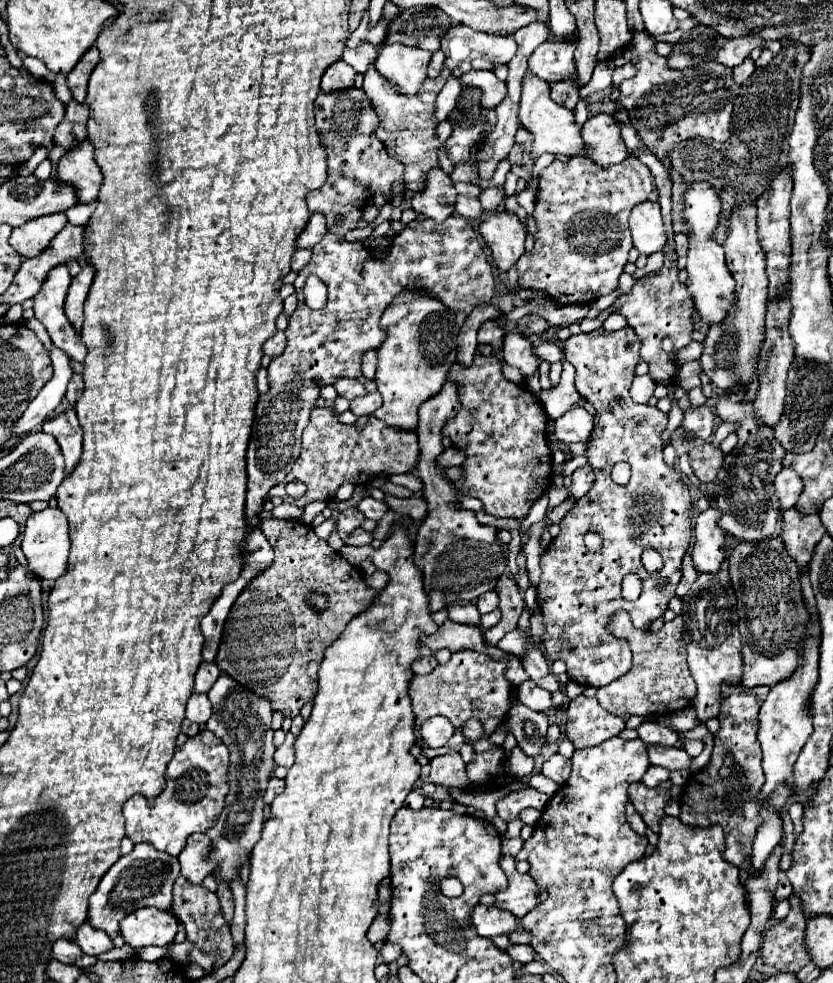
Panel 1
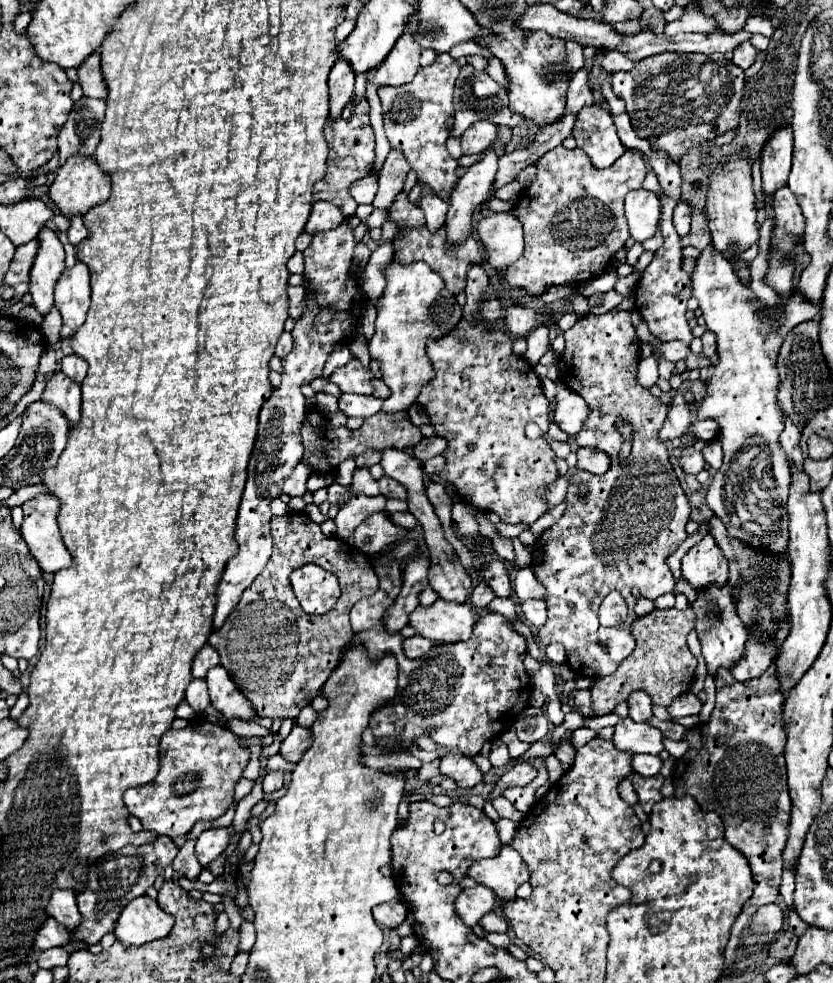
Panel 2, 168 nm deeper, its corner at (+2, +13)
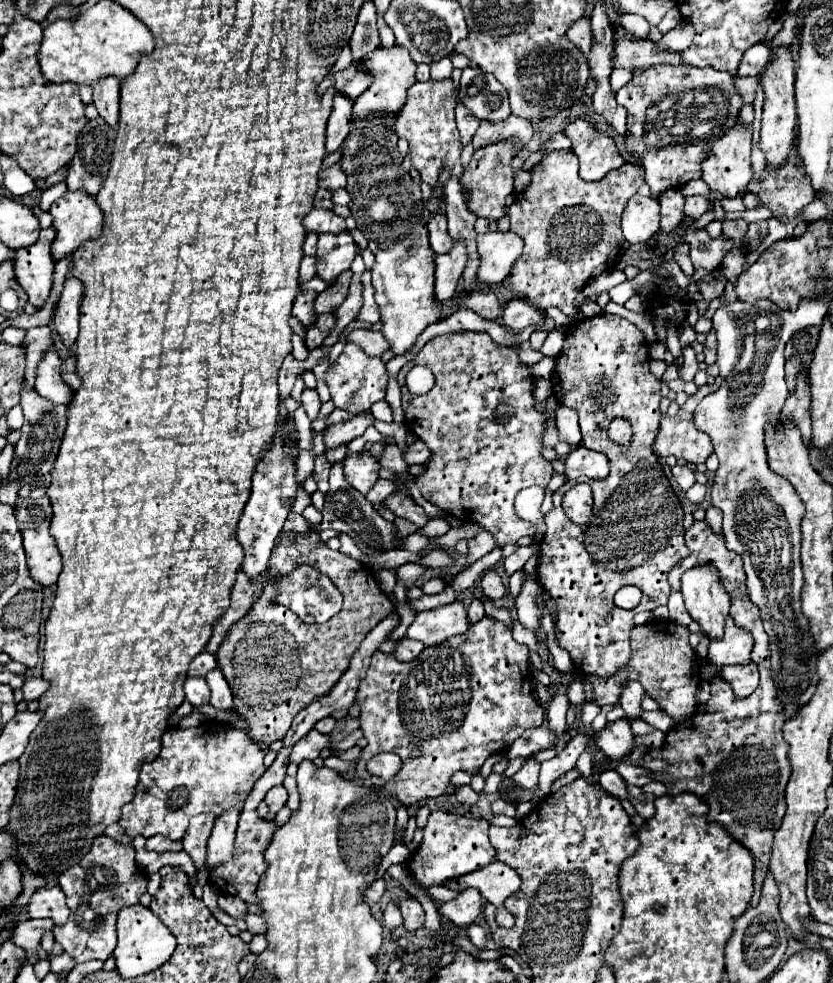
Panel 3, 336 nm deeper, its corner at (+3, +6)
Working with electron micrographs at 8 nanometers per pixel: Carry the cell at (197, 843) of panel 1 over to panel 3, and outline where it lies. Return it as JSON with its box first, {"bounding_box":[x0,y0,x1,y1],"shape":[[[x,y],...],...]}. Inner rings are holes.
{"bounding_box":[205,809,241,869],"shape":[[[229,809],[229,811],[225,811],[225,815],[221,815],[215,821],[213,833],[211,833],[209,841],[207,841],[207,859],[205,859],[205,865],[209,869],[213,869],[215,865],[221,865],[221,863],[231,859],[239,813],[241,813],[241,809]]]}

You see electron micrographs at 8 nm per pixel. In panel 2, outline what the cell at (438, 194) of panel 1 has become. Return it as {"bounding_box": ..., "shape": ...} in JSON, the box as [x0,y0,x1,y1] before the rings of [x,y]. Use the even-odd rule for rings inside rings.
{"bounding_box":[418,194,450,232],"shape":[[[424,194],[424,196],[420,196],[418,206],[426,214],[426,228],[430,232],[438,232],[444,226],[446,212],[448,212],[450,204],[446,200],[442,200],[440,196],[436,196],[436,194]]]}

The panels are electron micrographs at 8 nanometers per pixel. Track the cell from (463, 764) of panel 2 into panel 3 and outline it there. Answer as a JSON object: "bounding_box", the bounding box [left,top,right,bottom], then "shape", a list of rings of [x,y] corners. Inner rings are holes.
{"bounding_box":[455,785,479,805],"shape":[[[461,785],[461,787],[455,787],[455,799],[459,801],[459,803],[463,803],[463,805],[475,805],[477,803],[477,799],[479,799],[479,795],[471,789],[471,785]]]}

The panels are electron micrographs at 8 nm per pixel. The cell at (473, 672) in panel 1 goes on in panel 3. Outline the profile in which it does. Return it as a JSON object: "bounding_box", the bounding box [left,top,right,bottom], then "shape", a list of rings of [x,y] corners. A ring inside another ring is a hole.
{"bounding_box":[355,615,545,807],"shape":[[[487,615],[473,623],[465,635],[425,647],[411,663],[401,663],[395,655],[377,651],[371,659],[367,677],[359,685],[357,705],[361,711],[361,729],[369,743],[363,749],[363,757],[357,761],[355,773],[373,785],[379,785],[379,779],[367,771],[369,759],[381,751],[399,755],[403,765],[399,773],[385,783],[385,789],[407,807],[419,807],[421,799],[445,793],[453,773],[477,771],[489,755],[507,751],[525,729],[537,727],[545,719],[543,707],[533,697],[533,675],[529,669],[527,645],[517,643],[511,637],[509,627]],[[413,747],[421,747],[423,753],[419,757],[411,757]]]}

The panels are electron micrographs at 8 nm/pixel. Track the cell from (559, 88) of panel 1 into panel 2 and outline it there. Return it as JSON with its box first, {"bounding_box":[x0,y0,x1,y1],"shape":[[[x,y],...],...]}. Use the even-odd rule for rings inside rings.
{"bounding_box":[566,40,584,74],"shape":[[[568,40],[566,42],[566,60],[572,66],[572,74],[578,72],[584,66],[584,52],[582,52],[582,44],[578,44],[576,40]]]}

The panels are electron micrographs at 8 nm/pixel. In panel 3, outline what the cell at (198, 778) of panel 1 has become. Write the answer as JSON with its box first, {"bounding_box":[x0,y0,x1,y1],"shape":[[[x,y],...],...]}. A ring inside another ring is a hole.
{"bounding_box":[119,723,265,841],"shape":[[[203,723],[191,729],[169,727],[163,733],[161,753],[153,763],[141,767],[139,785],[131,803],[123,805],[119,825],[129,837],[165,835],[181,841],[189,819],[199,813],[223,815],[229,807],[243,807],[255,781],[265,773],[263,749],[247,733],[223,725]]]}

